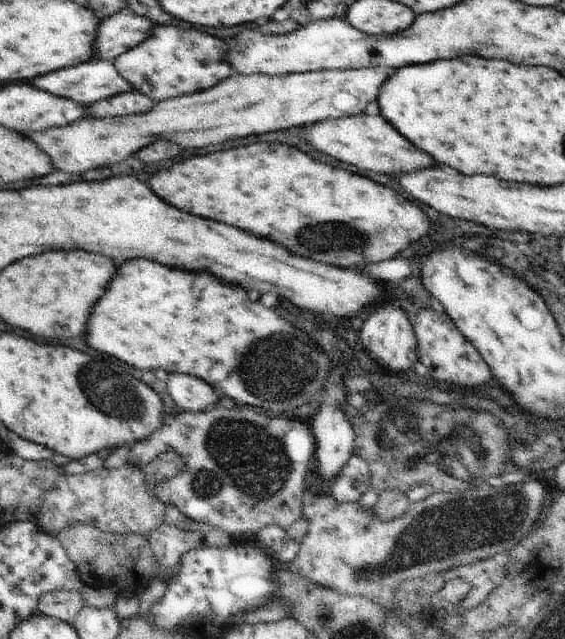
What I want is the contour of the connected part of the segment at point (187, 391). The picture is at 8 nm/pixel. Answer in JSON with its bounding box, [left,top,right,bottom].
[166,375,226,412]

